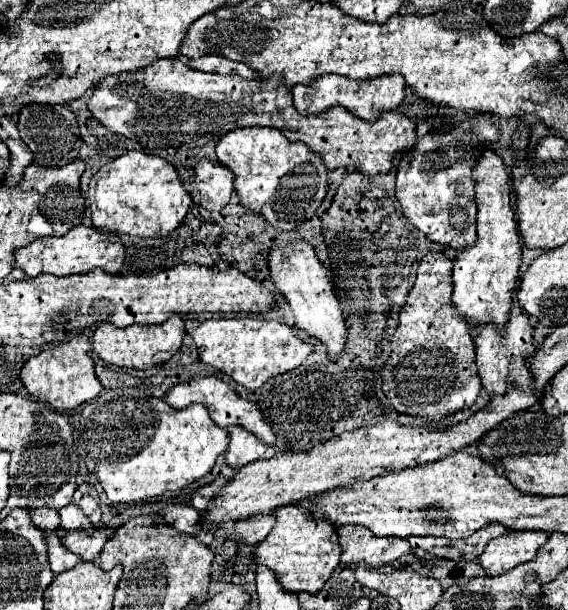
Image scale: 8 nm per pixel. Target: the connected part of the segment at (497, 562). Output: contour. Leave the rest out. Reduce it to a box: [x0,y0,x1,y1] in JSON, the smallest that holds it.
[480,531,548,577]

